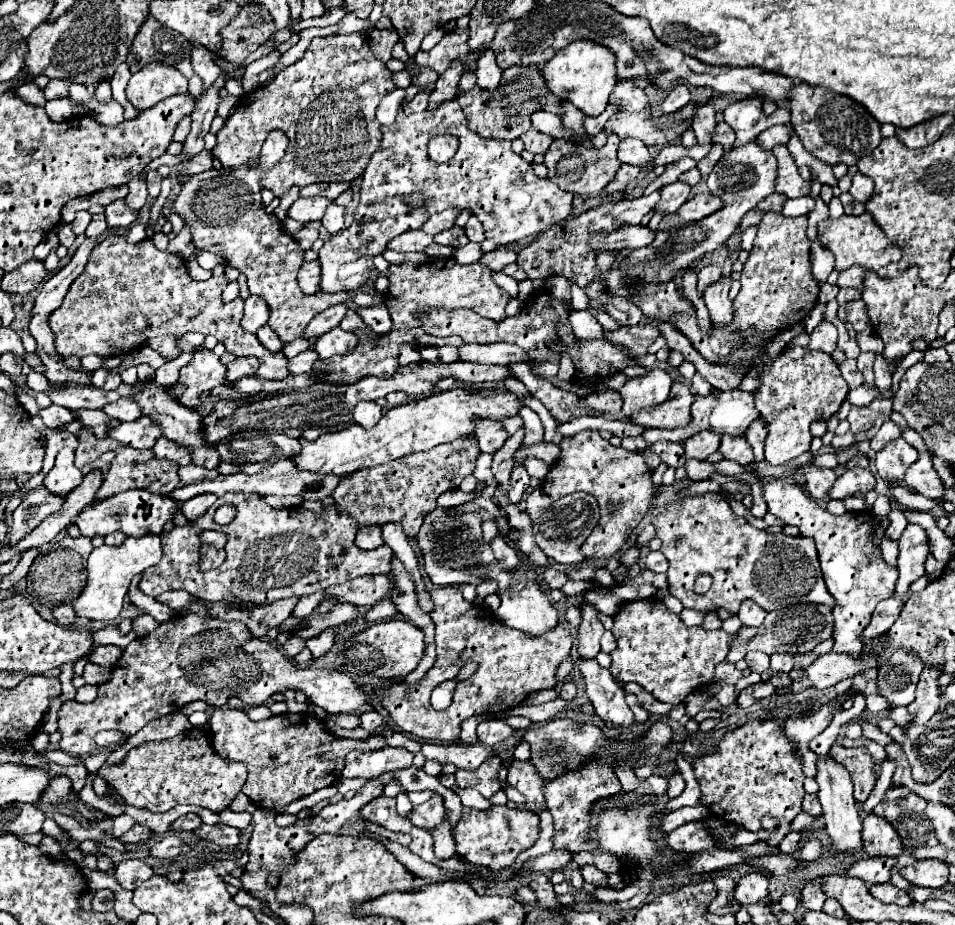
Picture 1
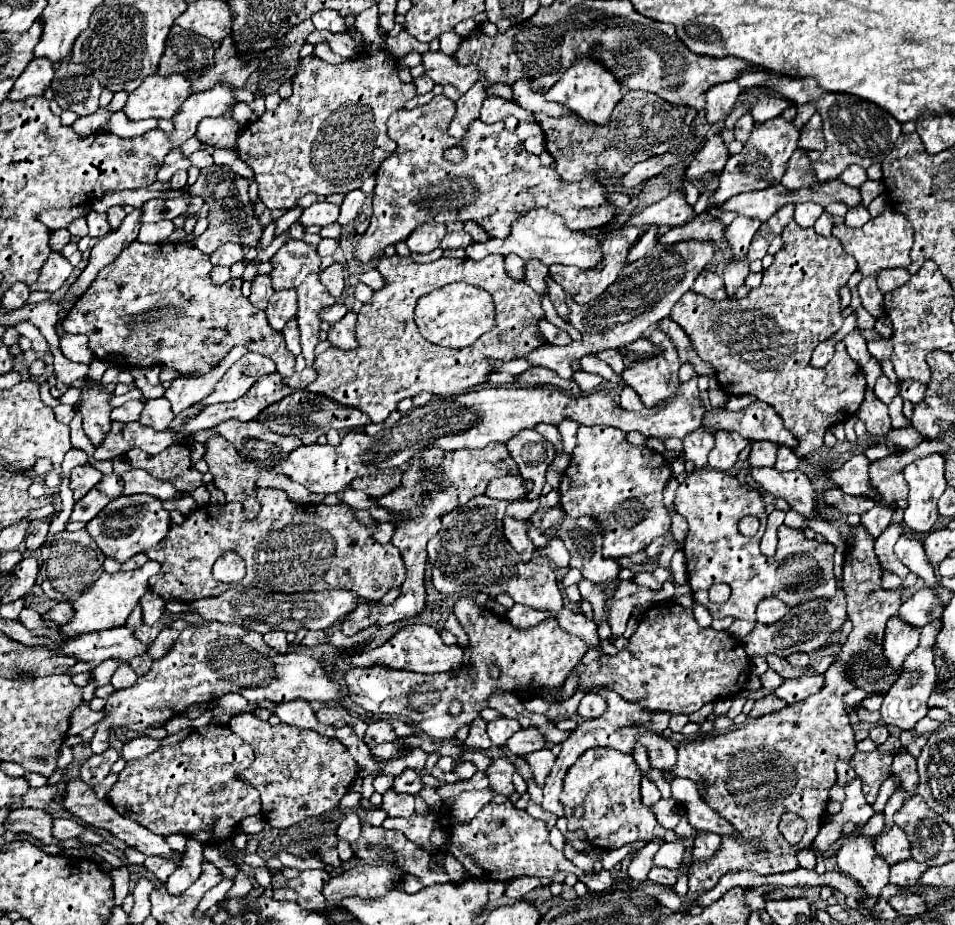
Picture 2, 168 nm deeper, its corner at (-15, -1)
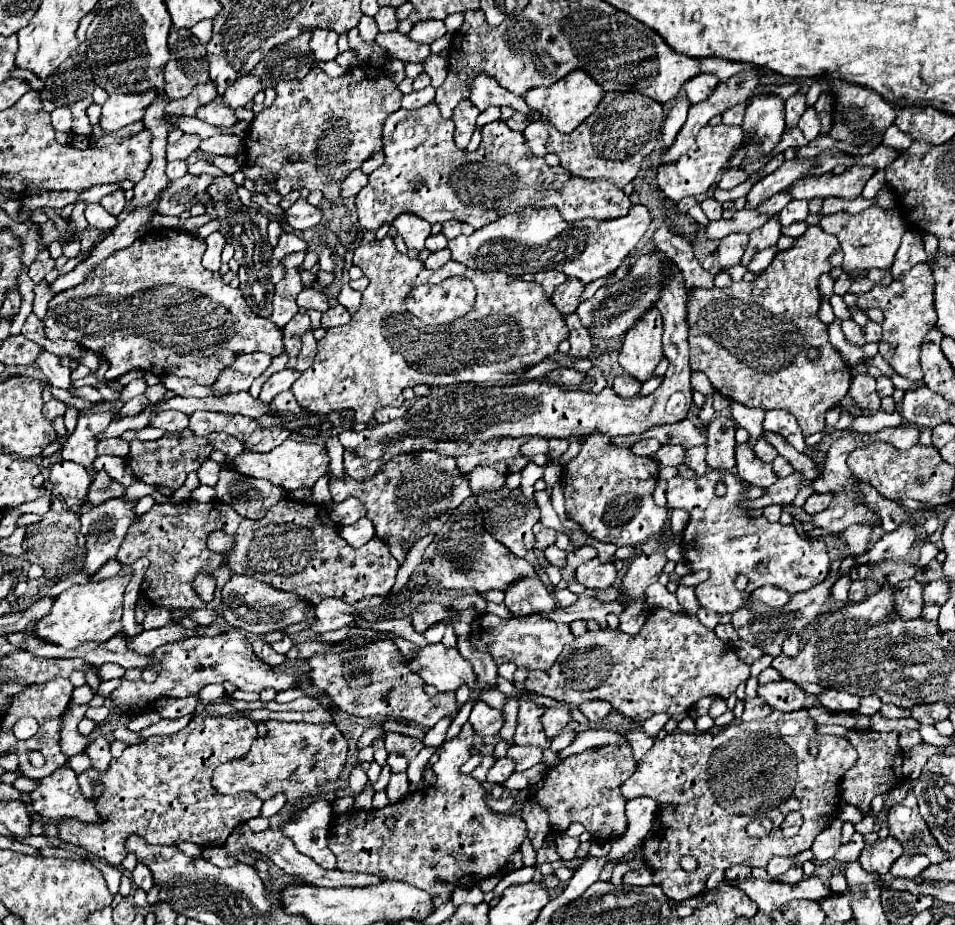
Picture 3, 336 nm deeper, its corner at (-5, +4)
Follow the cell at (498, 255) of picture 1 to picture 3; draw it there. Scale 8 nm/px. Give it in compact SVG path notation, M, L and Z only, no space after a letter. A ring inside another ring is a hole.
M545 270L545 272L537 272L535 274L535 282L541 284L541 288L545 290L545 294L551 298L553 290L565 280L565 274L559 270Z

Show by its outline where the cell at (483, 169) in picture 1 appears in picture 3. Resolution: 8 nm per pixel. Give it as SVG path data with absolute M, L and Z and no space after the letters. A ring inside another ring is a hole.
M437 102L417 108L417 110L405 110L399 108L393 112L385 124L383 124L383 152L385 162L369 174L369 184L357 194L355 206L359 214L359 226L365 230L379 230L383 224L393 224L393 220L399 214L415 214L431 224L435 222L447 222L447 220L461 220L471 224L473 228L481 228L509 212L517 212L525 206L555 206L565 220L583 220L583 218L595 218L595 220L609 220L625 216L631 208L629 198L615 188L613 182L597 178L597 180L585 180L571 176L563 168L551 168L543 162L543 158L537 158L531 154L529 146L525 144L525 138L521 132L509 130L509 126L503 120L489 122L481 128L483 140L475 152L459 150L453 142L453 120L445 120L437 108Z

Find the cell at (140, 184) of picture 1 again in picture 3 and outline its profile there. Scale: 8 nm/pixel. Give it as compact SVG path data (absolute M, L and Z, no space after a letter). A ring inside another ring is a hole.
M183 134L177 142L167 144L167 160L187 160L187 156L191 156L197 148L199 148L201 138L193 136L193 134Z

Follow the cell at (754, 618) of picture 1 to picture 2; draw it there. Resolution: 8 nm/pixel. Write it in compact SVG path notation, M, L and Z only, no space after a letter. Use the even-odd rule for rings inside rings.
M767 597L759 603L757 607L757 621L761 623L775 623L779 621L785 613L789 611L789 607L781 601L781 599L775 599L775 597Z

